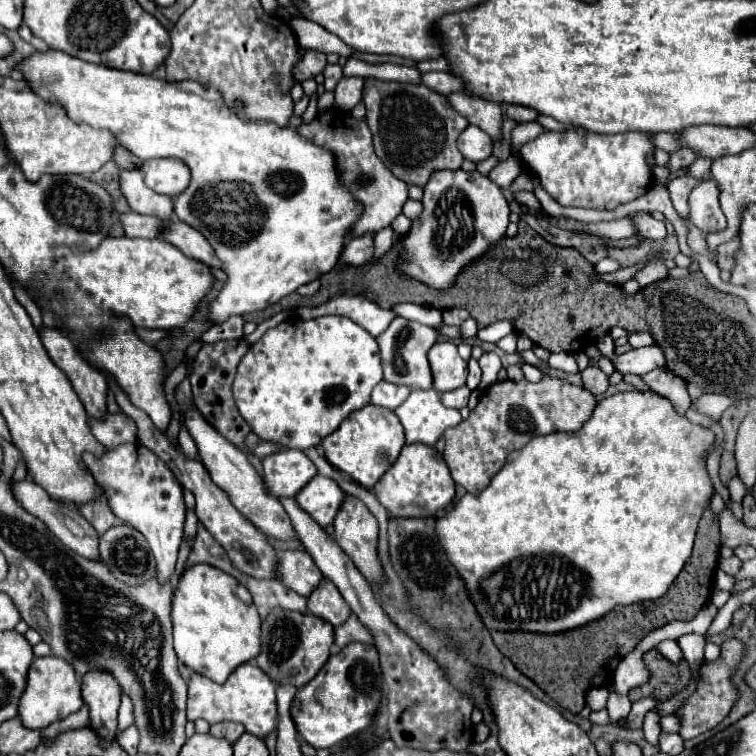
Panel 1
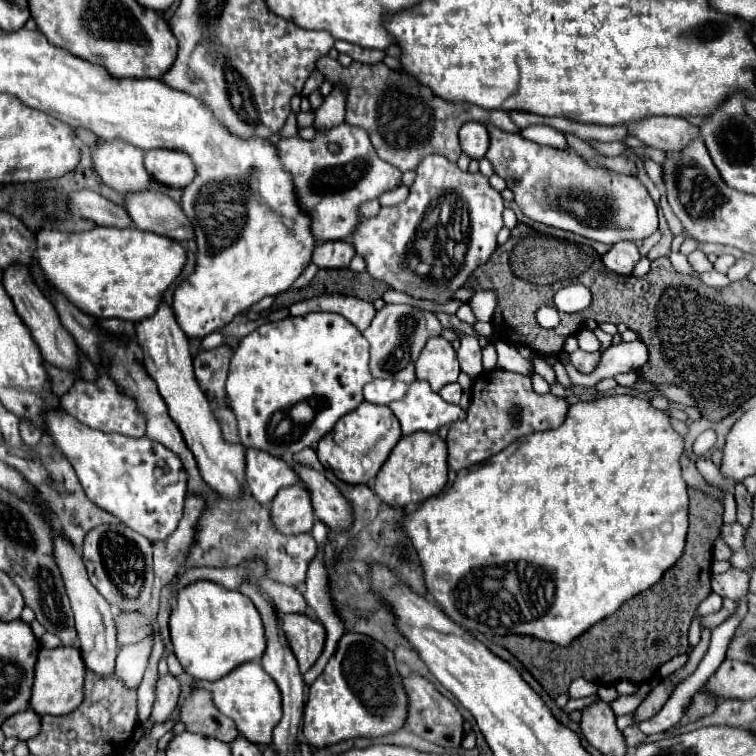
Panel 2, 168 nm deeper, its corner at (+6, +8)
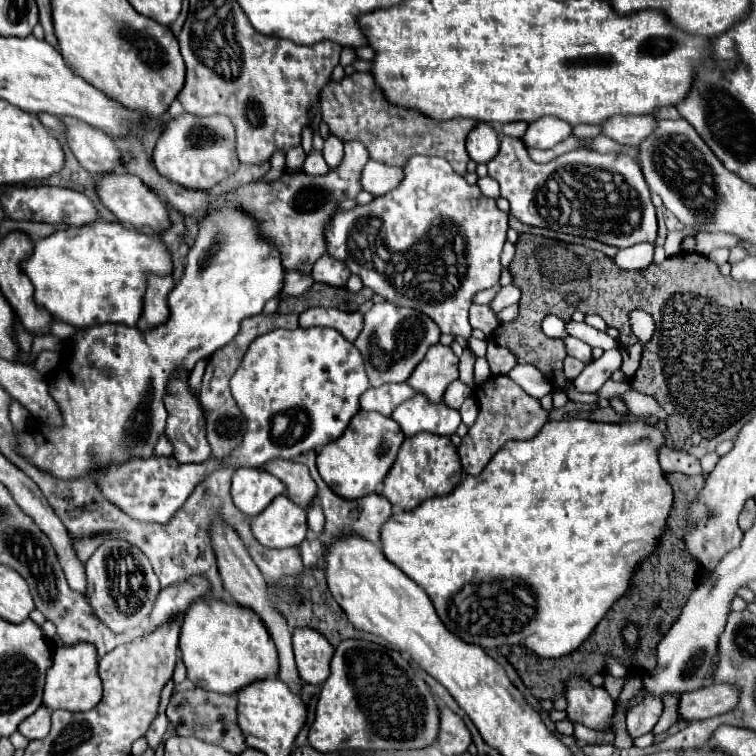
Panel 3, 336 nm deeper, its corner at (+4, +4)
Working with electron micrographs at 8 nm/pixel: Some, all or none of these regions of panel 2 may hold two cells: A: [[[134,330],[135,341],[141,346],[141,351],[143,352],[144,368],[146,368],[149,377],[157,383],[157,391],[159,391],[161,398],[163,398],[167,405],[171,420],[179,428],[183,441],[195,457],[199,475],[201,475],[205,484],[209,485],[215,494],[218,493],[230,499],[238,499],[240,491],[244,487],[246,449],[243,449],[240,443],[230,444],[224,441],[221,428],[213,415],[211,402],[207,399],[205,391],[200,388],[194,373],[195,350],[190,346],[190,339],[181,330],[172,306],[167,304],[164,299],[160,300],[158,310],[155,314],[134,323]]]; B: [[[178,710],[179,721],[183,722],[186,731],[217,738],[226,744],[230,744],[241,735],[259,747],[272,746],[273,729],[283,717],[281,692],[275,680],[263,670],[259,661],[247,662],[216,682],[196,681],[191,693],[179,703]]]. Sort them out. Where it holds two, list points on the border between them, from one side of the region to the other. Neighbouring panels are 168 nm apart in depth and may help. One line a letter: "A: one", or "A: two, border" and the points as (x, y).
A: one
B: two, border (195, 686), (201, 686), (210, 693), (214, 705), (234, 723), (239, 734)

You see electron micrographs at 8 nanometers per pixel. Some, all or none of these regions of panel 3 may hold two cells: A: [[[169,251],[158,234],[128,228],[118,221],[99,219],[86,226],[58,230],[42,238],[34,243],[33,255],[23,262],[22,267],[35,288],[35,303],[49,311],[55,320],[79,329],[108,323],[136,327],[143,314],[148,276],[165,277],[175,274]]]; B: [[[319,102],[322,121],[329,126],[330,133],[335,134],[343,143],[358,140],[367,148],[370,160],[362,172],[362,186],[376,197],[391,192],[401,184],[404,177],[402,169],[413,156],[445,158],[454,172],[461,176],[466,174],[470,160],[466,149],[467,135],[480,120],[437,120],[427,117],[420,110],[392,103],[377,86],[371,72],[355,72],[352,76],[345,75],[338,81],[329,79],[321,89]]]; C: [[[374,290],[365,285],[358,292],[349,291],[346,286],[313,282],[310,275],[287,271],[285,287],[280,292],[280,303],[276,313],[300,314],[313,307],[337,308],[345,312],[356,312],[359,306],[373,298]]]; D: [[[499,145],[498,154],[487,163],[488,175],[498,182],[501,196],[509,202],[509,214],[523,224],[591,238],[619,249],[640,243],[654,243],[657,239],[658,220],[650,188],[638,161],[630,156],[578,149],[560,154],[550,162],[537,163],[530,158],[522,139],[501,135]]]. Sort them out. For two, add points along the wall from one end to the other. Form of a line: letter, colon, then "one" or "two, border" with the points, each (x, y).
A: one
B: two, border (370, 159), (386, 165), (398, 166), (401, 169)
C: two, border (313, 282), (299, 296), (293, 296), (280, 301)
D: one

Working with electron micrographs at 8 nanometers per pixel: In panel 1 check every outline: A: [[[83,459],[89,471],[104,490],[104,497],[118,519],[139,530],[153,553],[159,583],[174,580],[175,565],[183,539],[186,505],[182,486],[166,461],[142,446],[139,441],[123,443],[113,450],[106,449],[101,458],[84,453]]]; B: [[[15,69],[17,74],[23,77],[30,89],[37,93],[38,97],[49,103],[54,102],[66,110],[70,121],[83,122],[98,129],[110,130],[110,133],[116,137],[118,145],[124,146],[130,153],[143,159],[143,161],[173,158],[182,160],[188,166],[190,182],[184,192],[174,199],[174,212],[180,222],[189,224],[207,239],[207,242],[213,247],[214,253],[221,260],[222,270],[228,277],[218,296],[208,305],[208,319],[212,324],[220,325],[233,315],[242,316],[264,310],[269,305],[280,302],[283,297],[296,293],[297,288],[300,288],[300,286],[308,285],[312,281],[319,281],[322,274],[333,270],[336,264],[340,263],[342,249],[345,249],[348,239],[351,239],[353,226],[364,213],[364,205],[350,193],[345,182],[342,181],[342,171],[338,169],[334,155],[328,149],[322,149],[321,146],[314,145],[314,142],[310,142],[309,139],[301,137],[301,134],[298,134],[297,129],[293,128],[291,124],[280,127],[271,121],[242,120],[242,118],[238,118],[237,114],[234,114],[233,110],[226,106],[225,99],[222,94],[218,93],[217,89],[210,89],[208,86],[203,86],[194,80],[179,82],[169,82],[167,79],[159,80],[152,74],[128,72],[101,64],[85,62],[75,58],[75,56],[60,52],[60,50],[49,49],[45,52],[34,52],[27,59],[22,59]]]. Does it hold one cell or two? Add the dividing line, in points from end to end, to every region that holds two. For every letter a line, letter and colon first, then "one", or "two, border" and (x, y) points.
A: one
B: one

